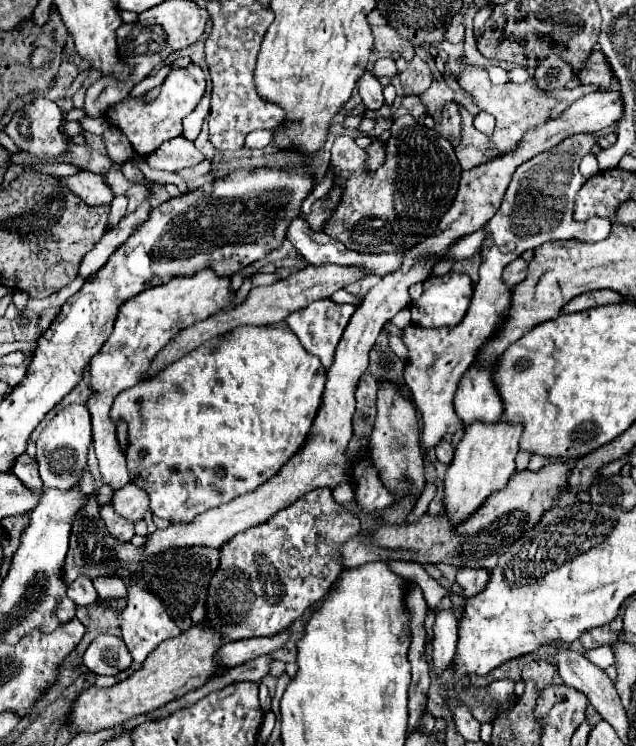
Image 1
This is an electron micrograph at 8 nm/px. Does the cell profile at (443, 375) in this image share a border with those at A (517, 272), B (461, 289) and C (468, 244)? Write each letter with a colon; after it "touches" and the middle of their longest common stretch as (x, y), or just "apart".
A: touches (504, 269)
B: touches (452, 325)
C: touches (483, 240)

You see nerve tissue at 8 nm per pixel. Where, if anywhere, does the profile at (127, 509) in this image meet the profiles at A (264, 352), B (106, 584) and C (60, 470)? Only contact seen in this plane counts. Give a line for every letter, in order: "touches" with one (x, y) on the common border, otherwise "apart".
A: touches (140, 487)
B: apart
C: apart

